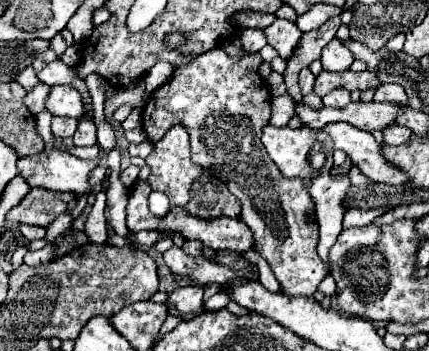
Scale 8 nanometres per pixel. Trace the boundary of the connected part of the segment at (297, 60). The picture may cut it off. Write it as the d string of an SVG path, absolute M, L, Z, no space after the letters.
M330 18L326 24L322 24L318 30L310 30L306 34L302 34L300 44L294 52L294 56L288 60L288 68L284 72L286 78L286 92L288 96L292 96L294 102L302 100L302 92L298 86L298 72L304 66L310 66L316 58L320 58L320 50L326 42L330 42L336 36L336 30L340 28L340 18Z

